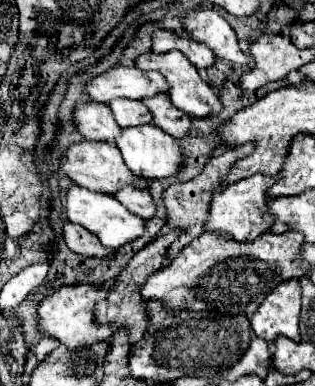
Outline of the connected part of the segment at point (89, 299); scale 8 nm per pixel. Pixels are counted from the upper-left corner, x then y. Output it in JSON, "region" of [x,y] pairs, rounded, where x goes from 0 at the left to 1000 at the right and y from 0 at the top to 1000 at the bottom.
{"region":[[[241,736],[241,741],[197,741],[178,762],[146,767],[121,798],[127,819],[127,855],[165,876],[184,876],[210,902],[248,902],[248,896],[286,896],[324,881],[343,881],[375,855],[368,845],[305,839],[298,824],[298,793],[311,777],[330,777],[349,751],[305,746],[292,736]]]}

